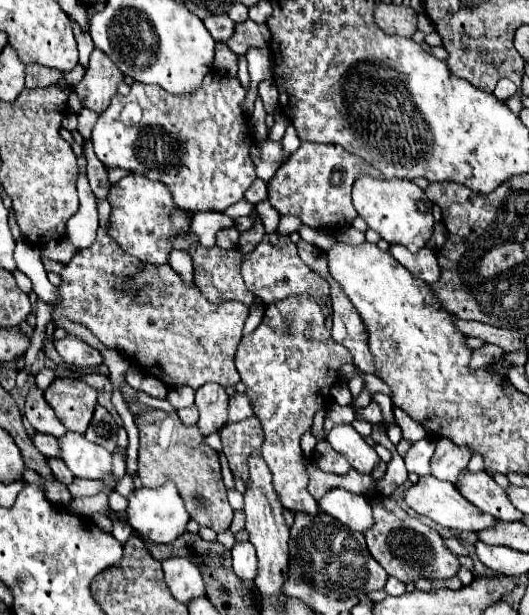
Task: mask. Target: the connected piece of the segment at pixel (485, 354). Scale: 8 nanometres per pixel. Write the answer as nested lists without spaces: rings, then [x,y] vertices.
[[[485,344],[485,346],[477,348],[477,350],[473,350],[469,368],[471,370],[477,370],[477,368],[483,368],[485,364],[495,364],[495,358],[503,358],[503,354],[505,354],[505,350],[501,346]]]

